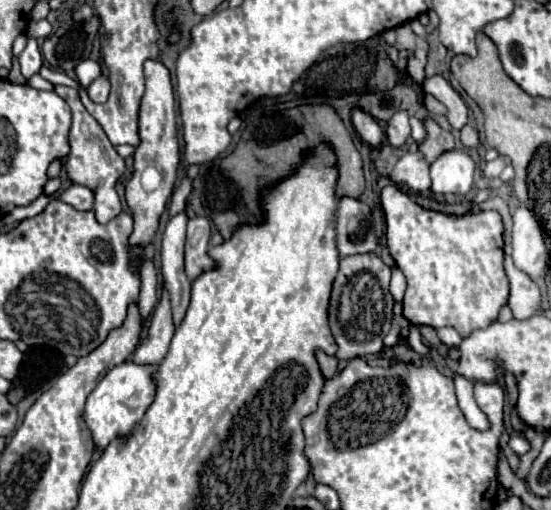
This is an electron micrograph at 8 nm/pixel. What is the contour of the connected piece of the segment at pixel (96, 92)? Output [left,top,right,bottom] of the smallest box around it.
[87,76,109,104]

